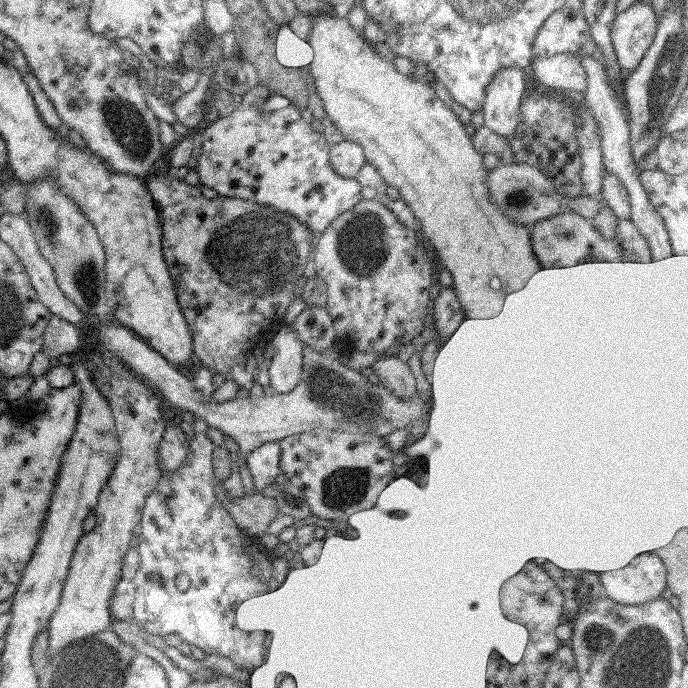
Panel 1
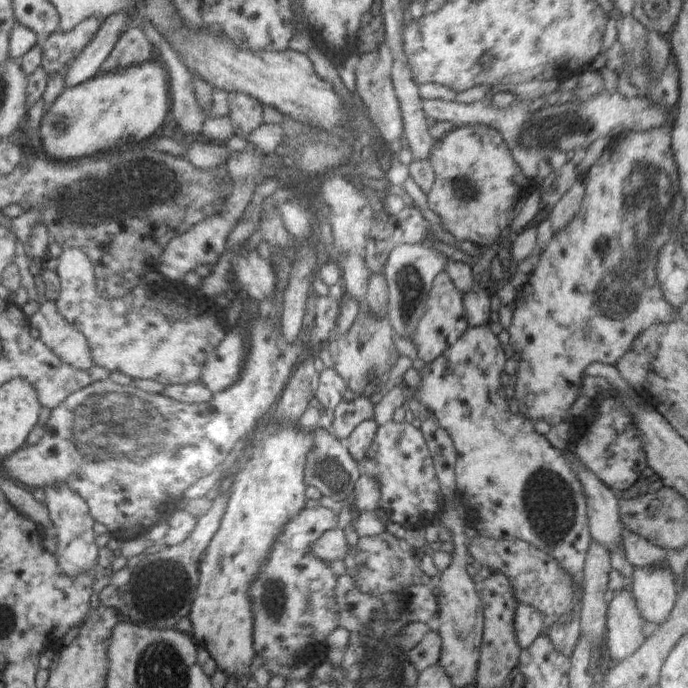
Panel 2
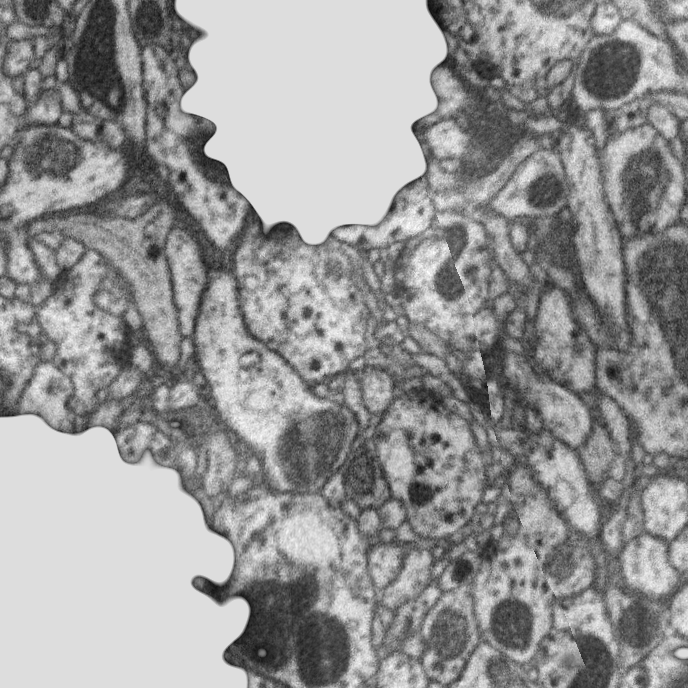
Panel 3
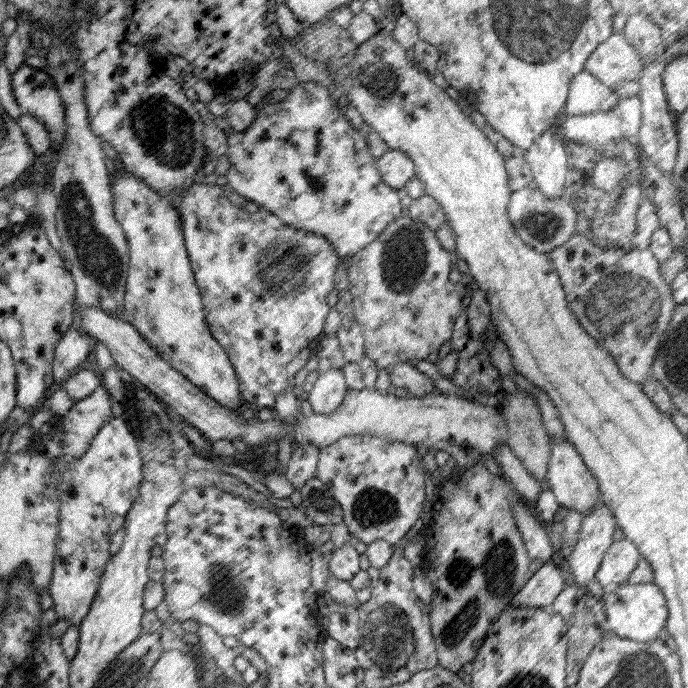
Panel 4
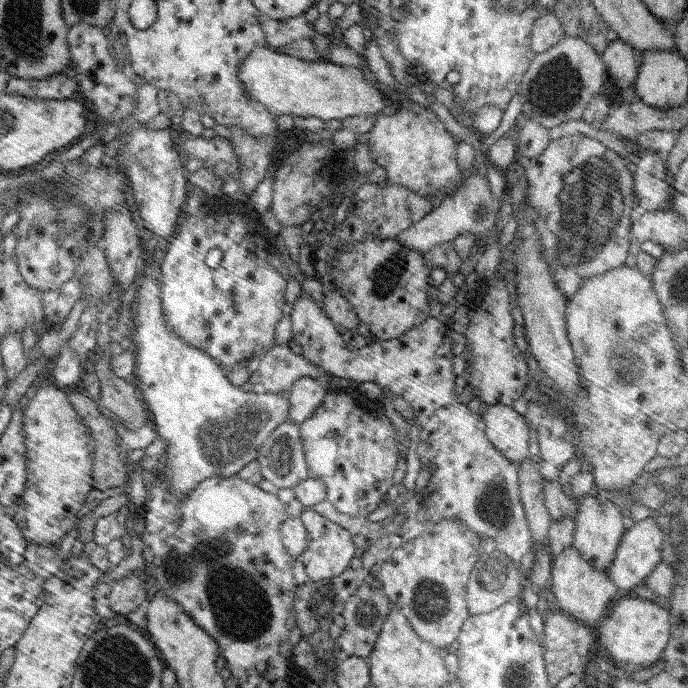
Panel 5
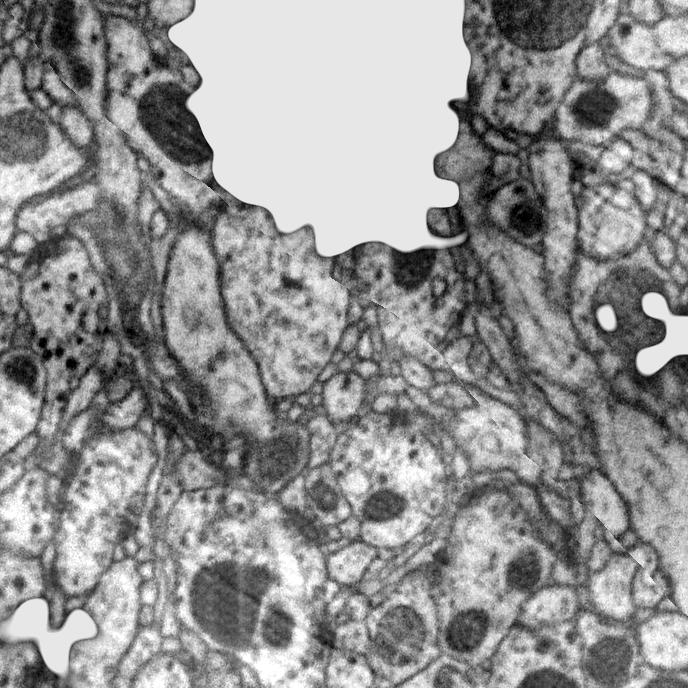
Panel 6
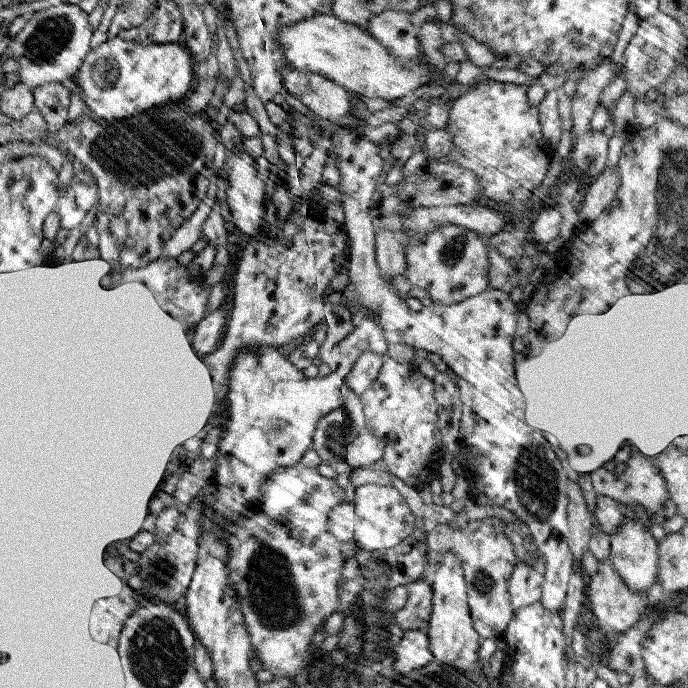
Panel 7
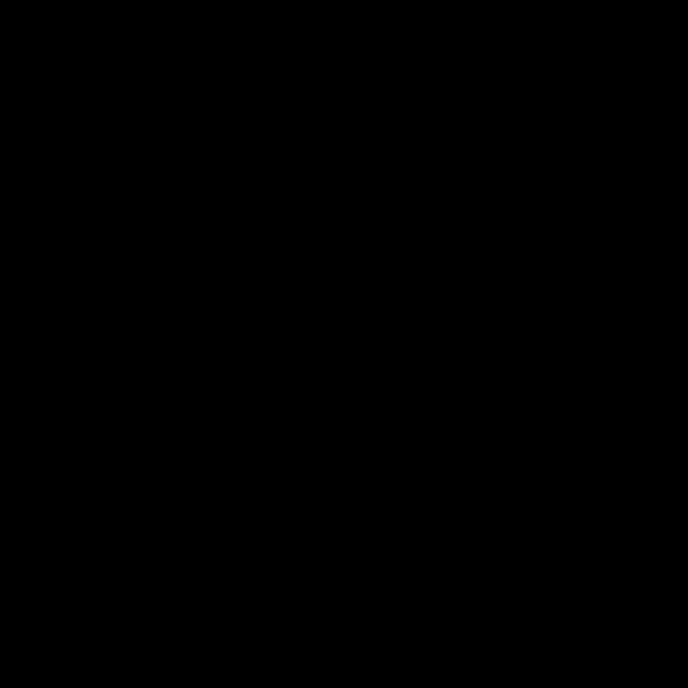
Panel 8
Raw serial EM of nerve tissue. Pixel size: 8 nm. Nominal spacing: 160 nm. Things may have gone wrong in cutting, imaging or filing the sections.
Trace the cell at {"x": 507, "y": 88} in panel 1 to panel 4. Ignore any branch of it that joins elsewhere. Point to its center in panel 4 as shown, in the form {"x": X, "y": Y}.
{"x": 548, "y": 160}

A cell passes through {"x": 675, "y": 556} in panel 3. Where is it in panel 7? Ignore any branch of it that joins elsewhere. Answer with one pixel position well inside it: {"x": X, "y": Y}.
{"x": 683, "y": 559}

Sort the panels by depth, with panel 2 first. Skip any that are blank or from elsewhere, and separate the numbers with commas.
2, 7, 5, 3, 6, 4, 1

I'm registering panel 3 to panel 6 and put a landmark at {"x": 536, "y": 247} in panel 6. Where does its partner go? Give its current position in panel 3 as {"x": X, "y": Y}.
{"x": 562, "y": 212}

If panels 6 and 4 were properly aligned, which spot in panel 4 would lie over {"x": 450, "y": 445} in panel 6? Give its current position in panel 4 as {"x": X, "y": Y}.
{"x": 435, "y": 440}

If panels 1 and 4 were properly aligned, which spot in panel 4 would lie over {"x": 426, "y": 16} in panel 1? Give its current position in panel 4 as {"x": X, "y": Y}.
{"x": 468, "y": 40}

